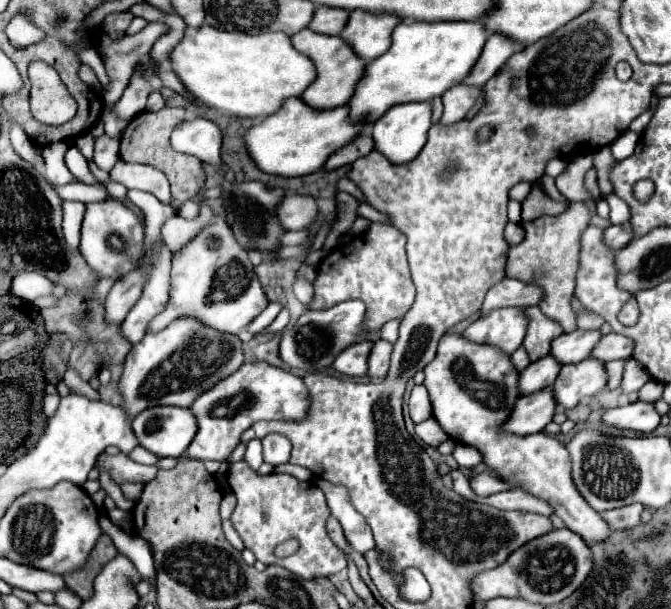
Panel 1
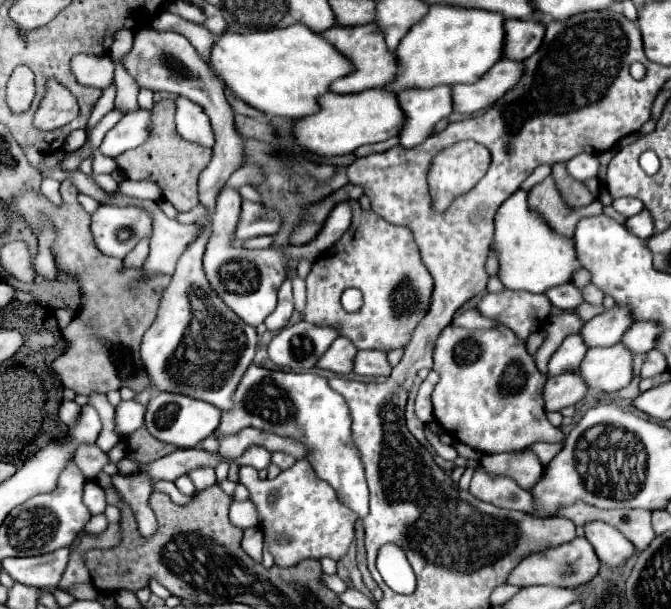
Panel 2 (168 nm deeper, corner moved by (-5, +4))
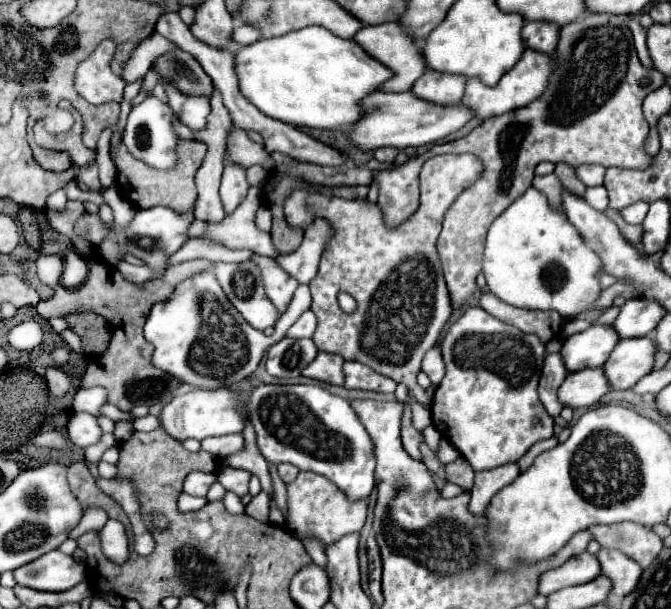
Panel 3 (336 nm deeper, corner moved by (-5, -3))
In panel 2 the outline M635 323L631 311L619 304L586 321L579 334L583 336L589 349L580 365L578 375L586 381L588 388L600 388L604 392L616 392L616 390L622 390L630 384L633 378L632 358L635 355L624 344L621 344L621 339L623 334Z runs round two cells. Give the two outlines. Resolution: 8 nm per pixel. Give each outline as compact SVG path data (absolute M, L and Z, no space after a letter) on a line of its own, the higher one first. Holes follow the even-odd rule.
M616 304L611 310L605 310L586 321L579 334L583 336L589 348L614 346L621 342L623 334L635 323L631 311Z
M621 342L614 346L589 348L578 370L588 388L616 392L626 388L633 378L634 353Z

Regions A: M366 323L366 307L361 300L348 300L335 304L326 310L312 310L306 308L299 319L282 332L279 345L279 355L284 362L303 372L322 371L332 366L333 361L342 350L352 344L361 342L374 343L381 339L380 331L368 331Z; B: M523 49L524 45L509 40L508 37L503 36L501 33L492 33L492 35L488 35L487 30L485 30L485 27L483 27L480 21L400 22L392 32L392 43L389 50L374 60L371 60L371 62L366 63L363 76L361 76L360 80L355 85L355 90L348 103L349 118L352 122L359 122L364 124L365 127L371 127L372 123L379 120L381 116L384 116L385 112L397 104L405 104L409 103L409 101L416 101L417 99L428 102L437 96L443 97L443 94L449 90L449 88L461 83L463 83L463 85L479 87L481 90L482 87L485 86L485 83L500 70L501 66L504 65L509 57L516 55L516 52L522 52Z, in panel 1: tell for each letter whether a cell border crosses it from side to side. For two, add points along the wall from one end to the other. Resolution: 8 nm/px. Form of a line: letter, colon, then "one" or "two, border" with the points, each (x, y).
A: one
B: two, border (489, 35), (475, 63), (462, 79), (462, 82)

